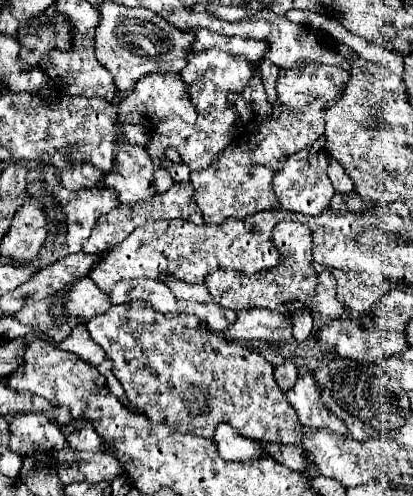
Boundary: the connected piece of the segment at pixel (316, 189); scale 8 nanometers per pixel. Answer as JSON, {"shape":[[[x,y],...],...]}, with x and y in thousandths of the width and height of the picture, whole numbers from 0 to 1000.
{"shape":[[[775,274],[760,290],[751,290],[746,298],[707,310],[692,323],[688,339],[663,351],[663,387],[668,387],[688,423],[770,435],[794,419],[794,411],[799,411],[799,403],[814,387],[794,351],[789,351],[799,323],[804,323],[804,315],[789,302],[789,278],[785,274]]]}

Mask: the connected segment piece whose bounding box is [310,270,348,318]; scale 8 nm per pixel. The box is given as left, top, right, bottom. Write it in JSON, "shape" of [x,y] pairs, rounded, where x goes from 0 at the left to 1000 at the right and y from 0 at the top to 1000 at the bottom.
{"shape":[[[785,544],[770,552],[770,577],[765,577],[765,597],[755,605],[755,629],[770,629],[794,641],[833,641],[843,637],[838,613],[828,613],[814,601],[814,560],[804,556],[799,544]]]}

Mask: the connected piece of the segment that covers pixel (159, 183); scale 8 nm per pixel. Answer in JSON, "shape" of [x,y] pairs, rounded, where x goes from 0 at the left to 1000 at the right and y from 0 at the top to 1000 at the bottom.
{"shape":[[[383,343],[373,349],[373,373],[383,389],[395,389],[412,381],[419,363],[402,343]]]}

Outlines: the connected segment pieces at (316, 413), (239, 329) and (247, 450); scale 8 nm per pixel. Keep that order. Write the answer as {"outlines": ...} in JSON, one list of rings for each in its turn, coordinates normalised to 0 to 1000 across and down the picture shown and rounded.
{"outlines":[[[[746,746],[722,750],[722,766],[692,790],[692,802],[697,802],[702,819],[717,827],[722,851],[731,859],[746,855],[755,867],[789,863],[823,879],[843,875],[843,863],[833,859],[833,851],[823,851],[823,843],[814,843],[809,835],[794,835],[794,827],[785,827],[785,815],[775,810],[775,798],[770,798],[770,778],[755,770],[755,754]]],[[[610,621],[581,625],[567,653],[547,665],[523,669],[504,653],[484,653],[489,677],[528,673],[542,685],[576,685],[581,694],[596,690],[668,690],[668,685],[707,685],[707,649],[702,637],[668,633],[663,625]]],[[[533,855],[518,867],[518,895],[538,927],[620,927],[634,923],[630,891],[586,883],[557,855]]]]}

